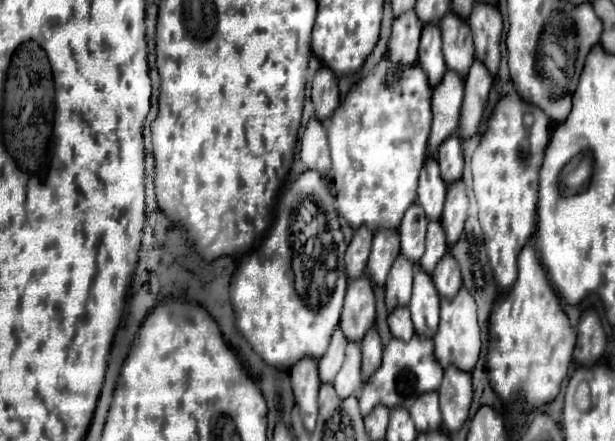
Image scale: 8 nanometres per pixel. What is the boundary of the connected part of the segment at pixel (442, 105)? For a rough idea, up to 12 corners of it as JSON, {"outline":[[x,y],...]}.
{"outline":[[446,71],[432,93],[428,153],[460,123],[464,79]]}

